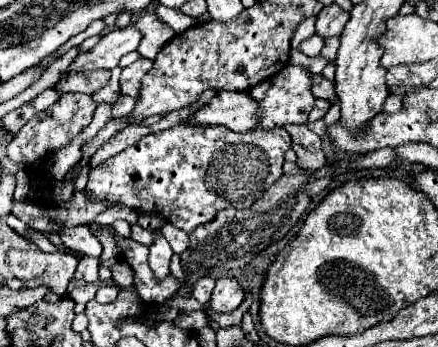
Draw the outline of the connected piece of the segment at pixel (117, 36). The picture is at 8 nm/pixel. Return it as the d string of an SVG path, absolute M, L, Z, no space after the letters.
M129 25L125 29L113 29L105 33L99 43L87 51L77 55L77 59L71 63L77 71L93 71L93 69L113 69L119 65L119 59L139 47L141 33Z

